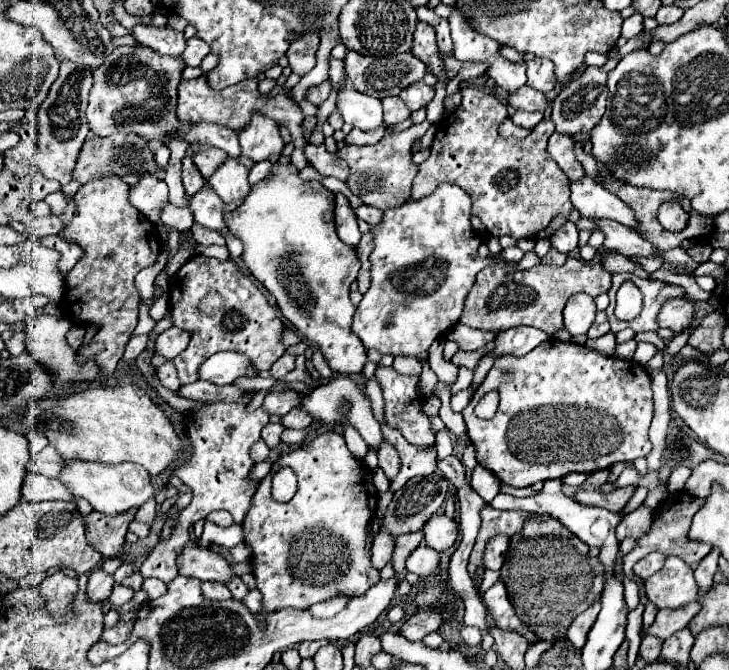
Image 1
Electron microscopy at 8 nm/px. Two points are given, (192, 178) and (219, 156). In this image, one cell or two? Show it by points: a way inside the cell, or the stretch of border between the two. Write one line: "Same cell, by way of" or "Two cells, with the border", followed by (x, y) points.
Two cells, with the border (189, 155), (197, 169), (203, 174), (203, 177), (208, 180)

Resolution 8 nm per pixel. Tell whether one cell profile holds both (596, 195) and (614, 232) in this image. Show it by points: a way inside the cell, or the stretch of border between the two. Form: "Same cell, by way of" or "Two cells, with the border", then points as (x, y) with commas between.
Two cells, with the border (594, 220), (596, 218), (612, 219), (618, 221), (619, 223), (622, 223), (623, 225), (626, 225), (627, 227), (634, 228)

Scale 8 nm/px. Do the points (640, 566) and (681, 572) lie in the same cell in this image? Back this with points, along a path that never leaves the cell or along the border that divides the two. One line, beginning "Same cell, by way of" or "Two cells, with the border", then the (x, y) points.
Two cells, with the border (645, 581), (649, 579), (651, 575), (658, 573), (663, 568), (663, 565), (666, 561), (666, 556)

